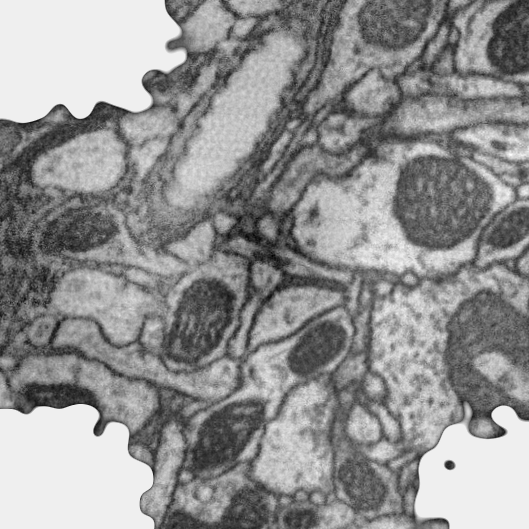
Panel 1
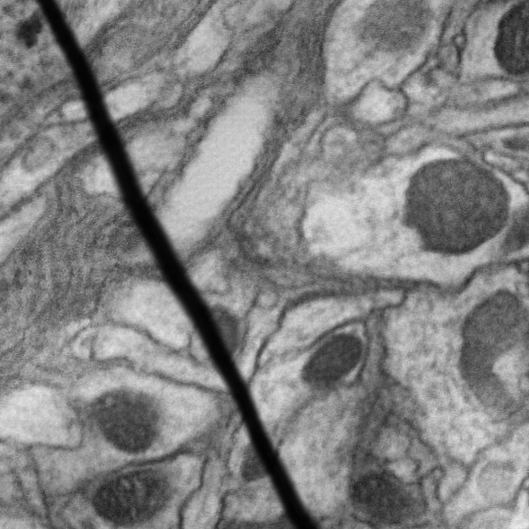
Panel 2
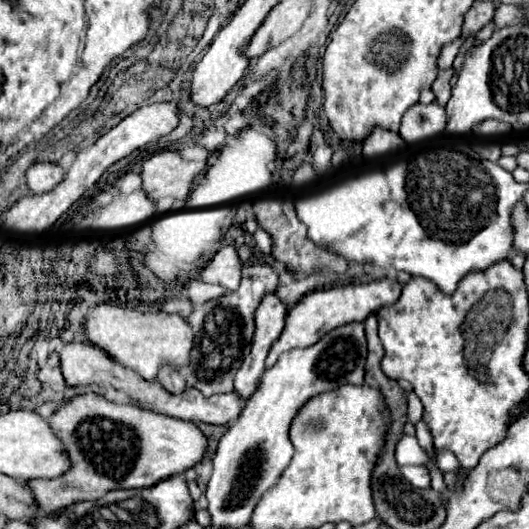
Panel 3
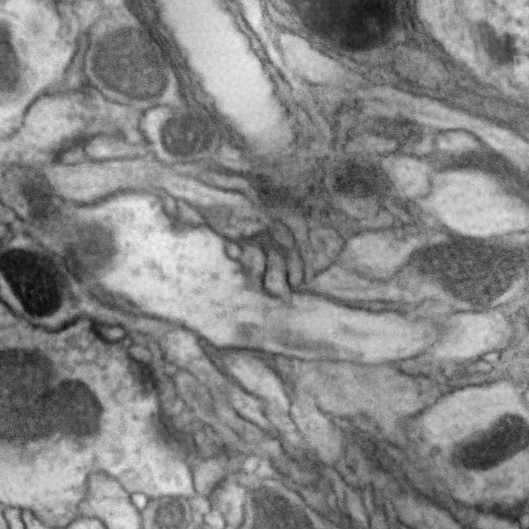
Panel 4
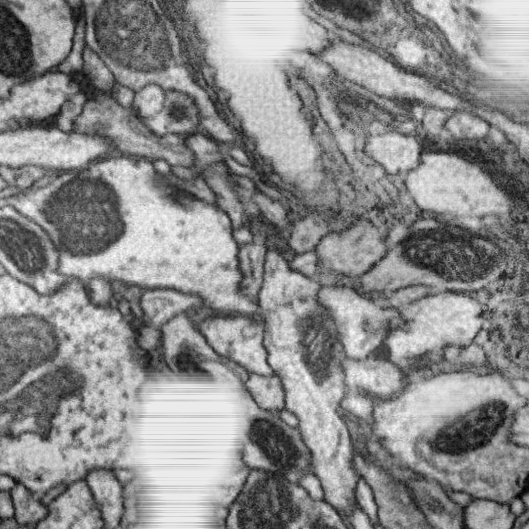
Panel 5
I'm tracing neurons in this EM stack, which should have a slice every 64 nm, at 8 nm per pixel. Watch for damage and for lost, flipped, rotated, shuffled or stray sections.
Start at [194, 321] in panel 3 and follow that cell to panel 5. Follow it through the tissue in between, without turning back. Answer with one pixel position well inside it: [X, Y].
[302, 346]

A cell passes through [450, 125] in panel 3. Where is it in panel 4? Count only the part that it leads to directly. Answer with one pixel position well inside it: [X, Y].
[21, 42]

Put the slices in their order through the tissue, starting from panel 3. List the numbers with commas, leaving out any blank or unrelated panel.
3, 2, 1, 5, 4

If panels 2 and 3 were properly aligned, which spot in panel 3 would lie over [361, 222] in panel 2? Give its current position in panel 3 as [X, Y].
[356, 203]

